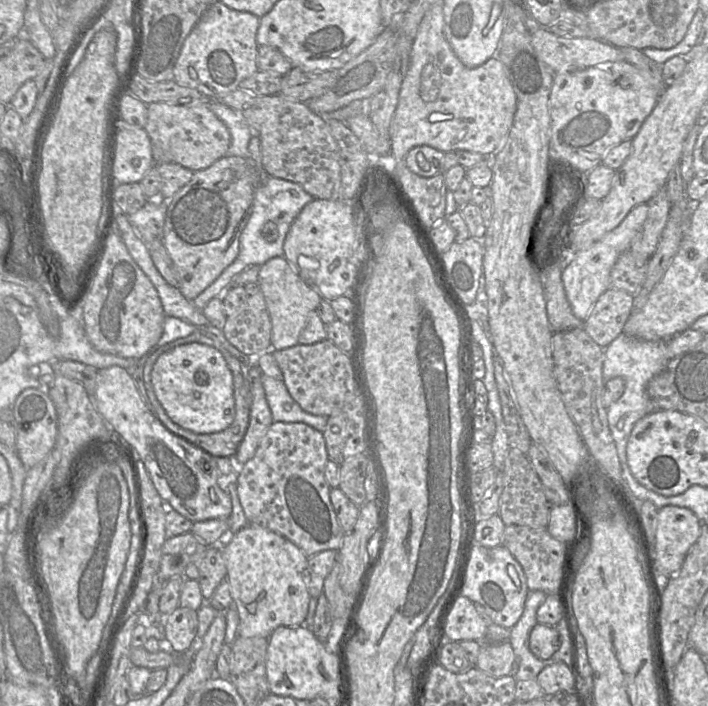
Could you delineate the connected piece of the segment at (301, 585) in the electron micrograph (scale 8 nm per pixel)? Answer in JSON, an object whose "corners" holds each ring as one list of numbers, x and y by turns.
{"corners":[[256,524,234,534,222,549,230,595,239,614,237,636,269,637,279,626,301,626,311,596,306,585,308,558,294,543]]}

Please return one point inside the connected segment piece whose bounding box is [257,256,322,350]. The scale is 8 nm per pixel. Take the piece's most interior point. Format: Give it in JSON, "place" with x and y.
{"place":[289,300]}

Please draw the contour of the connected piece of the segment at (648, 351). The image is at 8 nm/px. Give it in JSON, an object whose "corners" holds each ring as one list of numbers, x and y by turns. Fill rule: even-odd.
{"corners":[[622,332,606,348,603,348,602,376,604,383,614,377,622,377,625,381,625,389,621,397,607,407,607,419,611,435,613,437,620,465,625,464,629,468,626,457,626,447,634,424,645,415,654,411,650,402,646,387,650,379,662,371,668,364,666,340,647,341,629,336]]}

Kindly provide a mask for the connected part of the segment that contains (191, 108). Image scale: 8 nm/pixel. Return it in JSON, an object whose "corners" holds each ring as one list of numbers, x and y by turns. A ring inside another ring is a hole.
{"corners":[[154,102,147,105,144,130,152,146,158,146,169,158,191,171,205,169,224,157,230,146,231,136,226,125,211,111,209,103,168,104]]}

